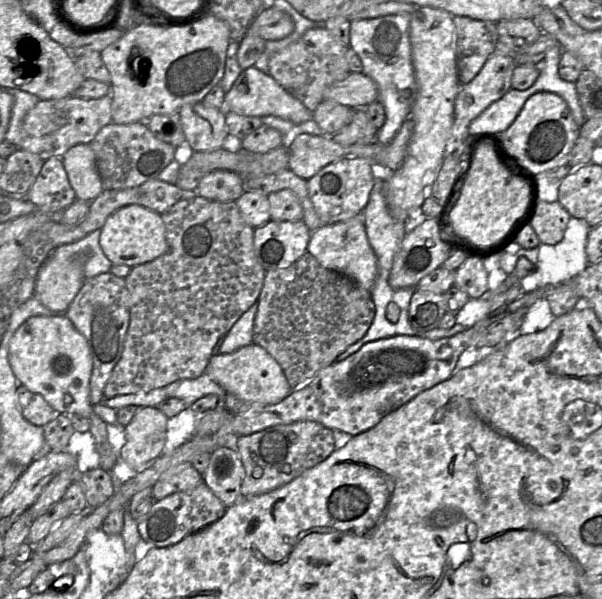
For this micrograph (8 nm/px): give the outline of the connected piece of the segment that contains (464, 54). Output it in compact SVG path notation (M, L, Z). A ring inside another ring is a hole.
M453 16L456 67L459 85L471 82L498 48L496 23Z

